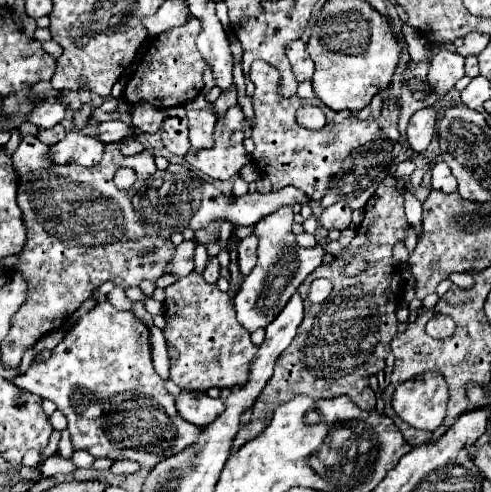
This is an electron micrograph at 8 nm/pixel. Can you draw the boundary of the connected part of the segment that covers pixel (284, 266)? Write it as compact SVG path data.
M280 208L278 212L262 218L254 234L258 240L258 264L250 276L244 278L238 296L234 296L236 316L238 322L248 330L254 332L258 328L266 328L286 306L290 296L298 290L302 280L322 264L324 250L322 248L298 248L294 244L292 234L292 208Z

